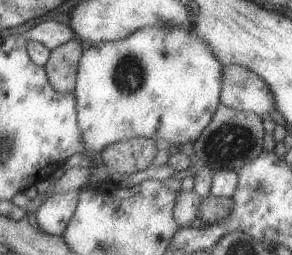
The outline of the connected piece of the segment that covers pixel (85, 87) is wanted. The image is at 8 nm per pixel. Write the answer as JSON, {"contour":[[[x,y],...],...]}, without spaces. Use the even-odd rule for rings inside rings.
{"contour":[[[148,26],[129,38],[91,45],[80,66],[79,87],[75,94],[79,101],[80,125],[87,142],[85,154],[94,162],[93,169],[108,168],[104,154],[114,144],[137,137],[164,138],[176,148],[187,142],[194,145],[220,107],[222,68],[224,64],[216,58],[215,49],[208,40],[202,40],[202,36],[195,36],[188,28],[180,26]]]}

